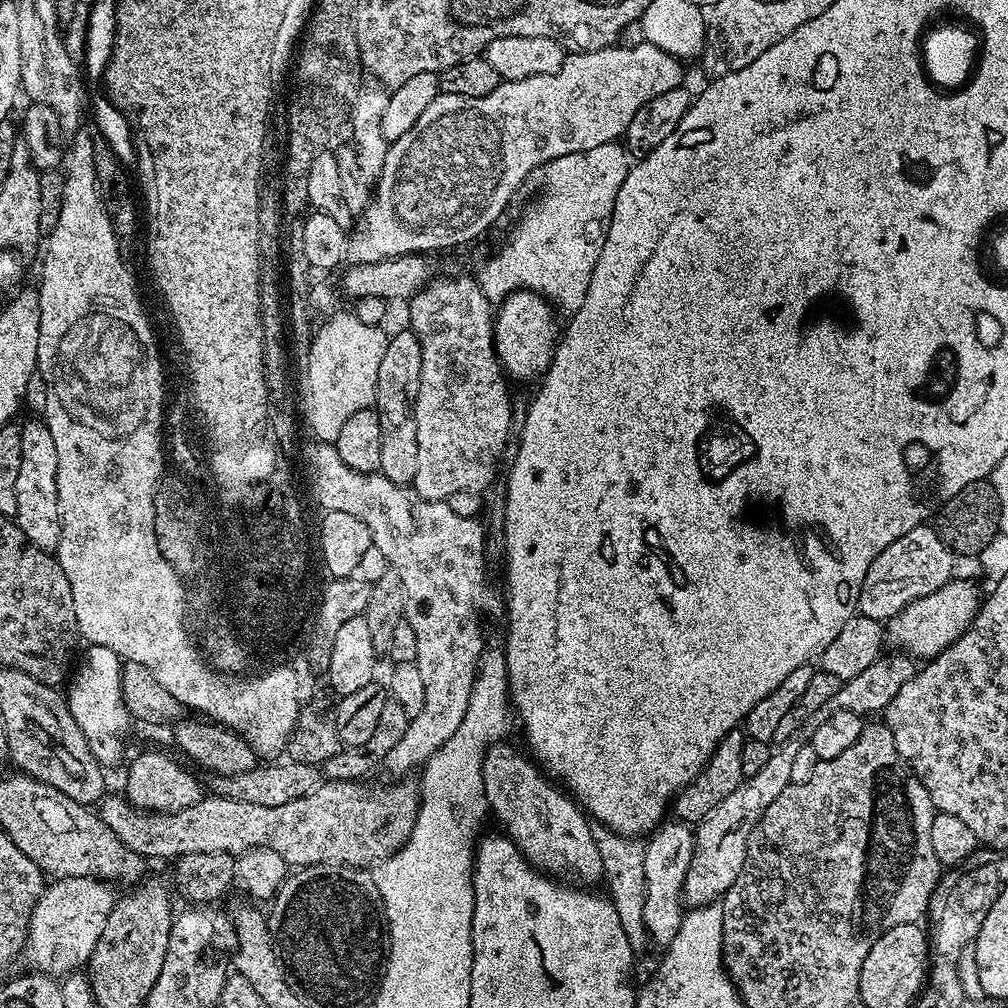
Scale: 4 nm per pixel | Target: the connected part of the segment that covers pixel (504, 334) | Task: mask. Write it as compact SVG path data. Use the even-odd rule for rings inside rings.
M511 292L498 306L494 316L496 357L513 381L532 379L535 381L548 371L552 351L556 348L558 339L556 319L558 316L552 305L536 292Z

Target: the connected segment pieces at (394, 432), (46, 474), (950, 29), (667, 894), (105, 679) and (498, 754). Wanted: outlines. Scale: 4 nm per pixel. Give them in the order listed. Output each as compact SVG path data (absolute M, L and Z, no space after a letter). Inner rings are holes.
M411 330L392 332L388 338L386 354L378 366L375 409L382 426L380 473L390 482L411 485L418 471L418 426L416 425L416 399L422 382L422 346Z
M43 419L28 420L20 428L22 438L22 467L18 470L18 510L14 517L26 538L44 552L52 552L58 546L62 526L58 506L58 450L54 450L54 437Z
M936 8L932 16L924 16L920 32L916 32L916 68L920 68L920 80L940 100L952 100L952 96L968 92L980 80L984 60L988 60L988 31L972 12L964 12L964 8Z
M683 822L668 823L661 823L644 844L645 905L642 906L642 918L647 939L660 946L667 946L678 932L682 917L683 883L695 846L693 829L689 825Z
M94 644L89 645L86 650L82 662L79 661L75 667L72 682L69 681L66 699L95 758L101 765L109 766L119 760L122 740L129 726L132 726L131 716L121 694L122 661L109 647Z
M508 742L488 745L482 778L489 809L494 816L496 812L501 826L505 828L501 829L508 839L515 842L517 850L533 868L556 878L560 878L564 868L568 868L570 875L585 880L580 882L595 885L592 883L596 879L599 881L604 872L598 842L591 834L593 825L589 817L567 791L557 787L529 757L528 760Z

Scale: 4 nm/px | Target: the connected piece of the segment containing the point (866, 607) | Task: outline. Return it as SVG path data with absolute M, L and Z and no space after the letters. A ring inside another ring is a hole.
M927 523L919 524L910 530L910 534L902 534L902 538L890 542L890 546L886 546L886 550L882 550L882 554L870 562L870 570L866 570L856 603L859 615L881 622L891 620L910 602L926 598L926 594L934 594L934 590L953 579L955 572L952 571L956 563L957 557L946 546L946 542L938 538L935 527Z

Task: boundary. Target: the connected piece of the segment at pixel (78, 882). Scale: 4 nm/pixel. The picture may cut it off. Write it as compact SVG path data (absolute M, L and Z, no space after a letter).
M61 876L53 879L45 887L32 911L28 923L28 937L24 940L22 960L32 967L29 969L45 976L60 978L87 965L88 959L91 958L91 951L97 945L102 930L105 929L106 918L109 917L111 908L117 901L117 897L112 896L108 888L111 887L105 881L98 880L94 876Z

